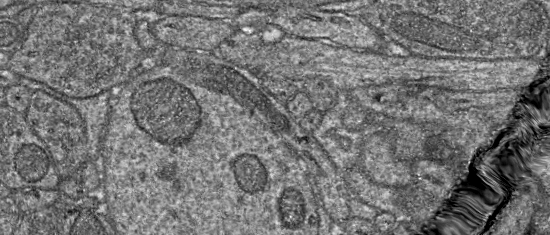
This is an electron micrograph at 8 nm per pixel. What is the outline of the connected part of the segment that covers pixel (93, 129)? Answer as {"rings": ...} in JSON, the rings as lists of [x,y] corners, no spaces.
{"rings":[[[20,77],[19,83],[32,92],[43,91],[56,99],[72,105],[78,111],[85,124],[89,160],[94,161],[99,155],[102,155],[102,140],[105,134],[105,126],[111,105],[116,98],[116,89],[119,87],[112,87],[88,98],[73,98],[51,89],[44,83],[25,77]]]}

